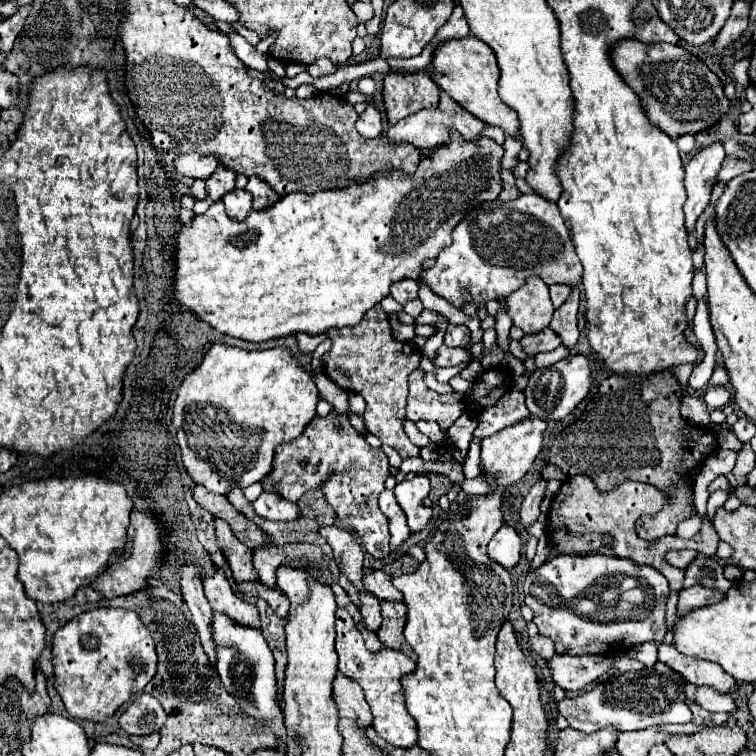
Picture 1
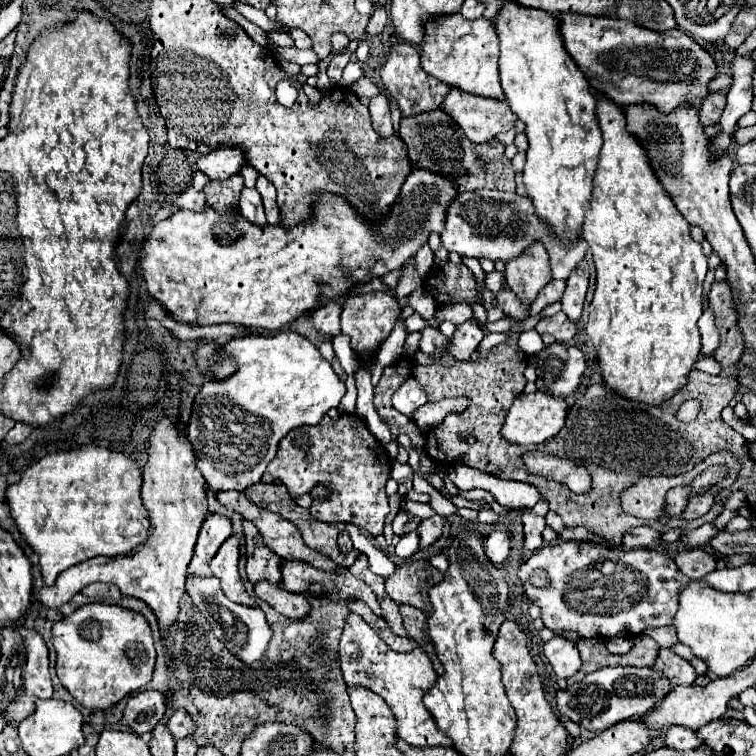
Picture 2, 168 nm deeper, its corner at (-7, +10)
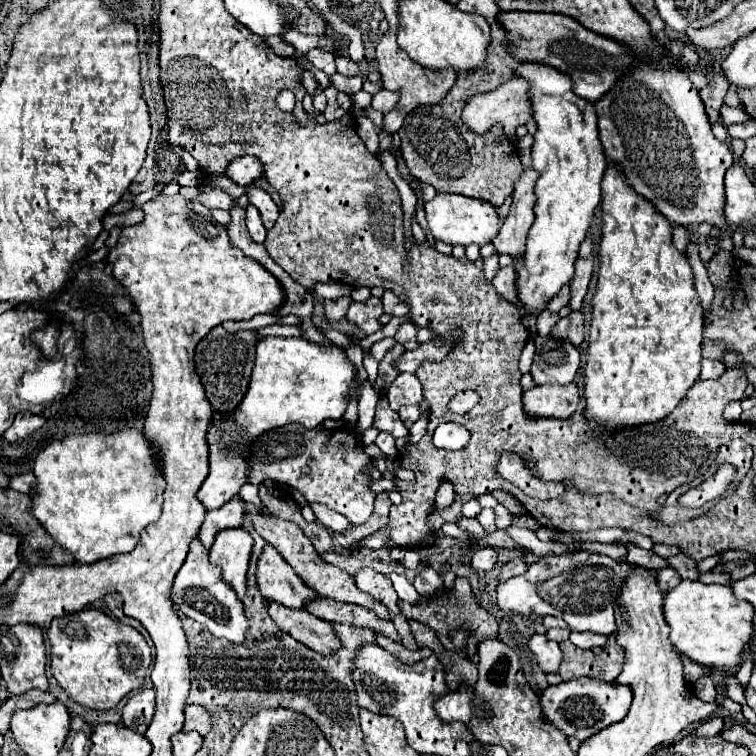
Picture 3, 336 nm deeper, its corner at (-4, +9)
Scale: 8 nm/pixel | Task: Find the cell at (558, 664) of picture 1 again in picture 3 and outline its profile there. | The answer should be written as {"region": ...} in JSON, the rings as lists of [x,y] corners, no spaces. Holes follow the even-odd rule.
{"region":[[[534,633],[528,641],[528,647],[534,653],[534,657],[536,657],[536,661],[544,673],[556,673],[558,671],[558,665],[562,661],[562,651],[560,651],[560,645],[556,641],[548,641],[546,635]]]}

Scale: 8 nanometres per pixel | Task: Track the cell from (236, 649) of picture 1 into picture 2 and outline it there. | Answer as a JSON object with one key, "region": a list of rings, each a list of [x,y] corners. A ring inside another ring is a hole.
{"region":[[[189,576],[187,578],[187,594],[193,598],[193,602],[197,604],[197,608],[203,612],[203,616],[211,624],[211,630],[217,636],[217,640],[221,640],[225,644],[225,648],[235,658],[239,658],[245,666],[251,666],[253,662],[259,662],[265,656],[267,646],[269,646],[271,636],[273,636],[273,630],[267,624],[265,614],[263,614],[261,608],[245,608],[241,604],[231,602],[221,592],[219,580],[213,578],[213,576],[211,578],[201,578],[201,576],[191,578]]]}

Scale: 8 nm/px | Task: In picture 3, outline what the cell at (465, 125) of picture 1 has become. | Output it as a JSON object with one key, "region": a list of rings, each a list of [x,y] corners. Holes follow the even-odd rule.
{"region":[[[516,77],[516,79],[508,81],[506,85],[500,85],[498,89],[494,89],[490,93],[482,93],[478,97],[472,97],[466,103],[466,109],[462,113],[462,119],[478,135],[486,133],[486,129],[490,129],[490,125],[502,121],[502,125],[506,129],[506,135],[510,139],[516,139],[516,127],[520,127],[520,125],[524,125],[524,123],[528,123],[532,119],[532,105],[530,105],[528,89],[530,89],[528,81],[524,77]]]}

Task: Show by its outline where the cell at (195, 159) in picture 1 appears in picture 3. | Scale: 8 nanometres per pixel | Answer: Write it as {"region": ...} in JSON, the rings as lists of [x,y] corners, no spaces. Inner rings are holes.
{"region":[[[246,155],[246,157],[234,159],[234,161],[228,165],[226,175],[228,175],[236,185],[250,185],[252,181],[264,177],[264,169],[262,169],[262,163],[260,163],[256,157]]]}

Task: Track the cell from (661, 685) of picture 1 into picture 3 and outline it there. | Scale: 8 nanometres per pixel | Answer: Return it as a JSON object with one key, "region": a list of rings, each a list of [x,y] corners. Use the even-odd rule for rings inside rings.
{"region":[[[562,681],[560,685],[550,685],[540,695],[540,709],[546,721],[550,721],[556,729],[560,729],[566,737],[576,737],[578,741],[586,741],[596,735],[600,729],[622,721],[630,709],[630,687],[602,683],[602,681]]]}

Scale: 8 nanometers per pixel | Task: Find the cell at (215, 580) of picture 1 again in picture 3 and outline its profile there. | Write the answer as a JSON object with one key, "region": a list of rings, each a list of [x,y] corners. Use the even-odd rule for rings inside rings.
{"region":[[[242,527],[238,529],[222,529],[212,547],[210,547],[210,561],[222,569],[224,581],[236,591],[242,599],[246,593],[246,573],[252,555],[254,539]]]}

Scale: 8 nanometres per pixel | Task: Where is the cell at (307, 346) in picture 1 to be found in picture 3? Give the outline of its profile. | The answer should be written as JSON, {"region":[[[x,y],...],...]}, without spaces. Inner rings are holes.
{"region":[[[340,297],[340,299],[334,299],[334,301],[326,301],[324,303],[326,317],[330,321],[340,321],[346,315],[346,309],[350,307],[350,303],[352,303],[350,297]]]}

